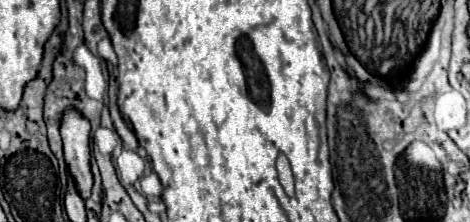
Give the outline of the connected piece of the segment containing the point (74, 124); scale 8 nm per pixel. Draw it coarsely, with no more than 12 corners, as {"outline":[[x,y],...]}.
{"outline":[[77,109],[61,121],[69,177],[89,199],[91,125]]}

